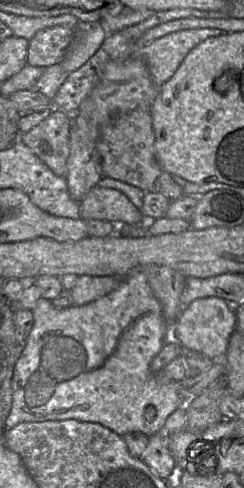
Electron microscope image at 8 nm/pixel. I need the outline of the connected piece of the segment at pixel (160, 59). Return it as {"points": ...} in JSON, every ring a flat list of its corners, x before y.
{"points":[[216,28,172,32,137,48,131,57,145,62,153,82,159,87,173,76,190,50,207,38,224,33,226,32]]}

